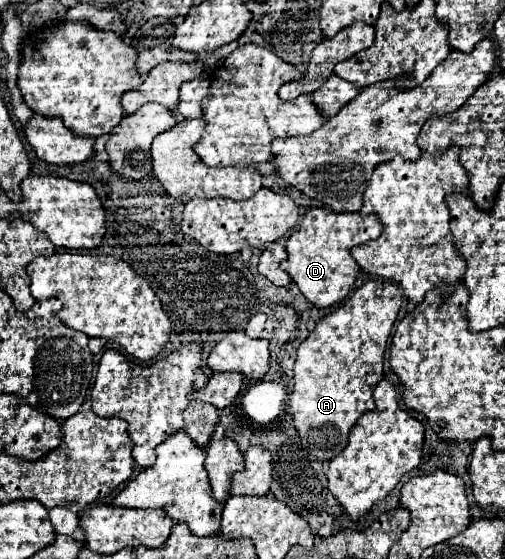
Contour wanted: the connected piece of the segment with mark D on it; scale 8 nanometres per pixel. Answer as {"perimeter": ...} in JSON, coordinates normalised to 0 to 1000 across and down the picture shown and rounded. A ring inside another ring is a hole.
{"perimeter":[[[614,374],[598,392],[598,406],[586,410],[566,431],[570,463],[558,467],[558,481],[578,496],[594,524],[622,549],[657,549],[689,531],[705,506],[705,492],[713,488],[713,478],[693,456],[697,442],[737,431],[752,424],[752,417],[756,403],[745,395],[745,388],[721,388],[713,381],[657,381],[653,374]]]}

